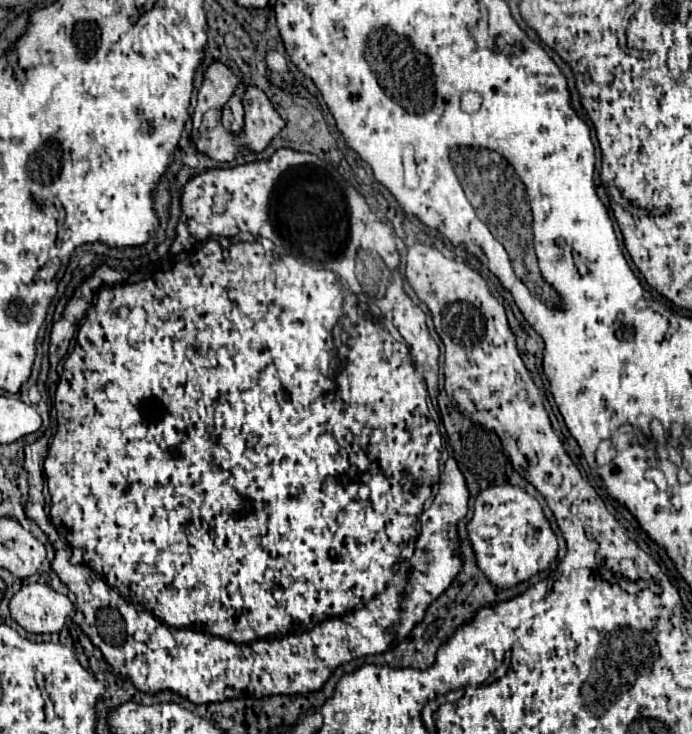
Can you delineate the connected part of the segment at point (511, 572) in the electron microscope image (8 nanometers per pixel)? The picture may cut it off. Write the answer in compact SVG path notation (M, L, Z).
M490 486L480 492L474 508L474 518L468 524L468 538L476 552L478 566L492 584L512 588L522 580L548 568L558 554L558 540L552 532L542 506L518 486Z

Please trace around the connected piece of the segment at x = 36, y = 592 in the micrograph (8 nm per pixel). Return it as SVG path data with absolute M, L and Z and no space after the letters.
M24 584L10 600L10 616L34 634L60 632L68 614L74 610L68 596L54 592L46 584Z

